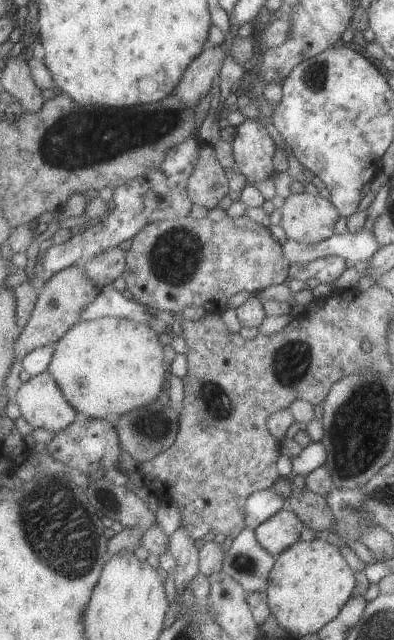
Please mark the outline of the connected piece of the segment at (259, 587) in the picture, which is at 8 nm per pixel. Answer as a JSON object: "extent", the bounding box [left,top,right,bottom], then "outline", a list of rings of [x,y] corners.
{"extent":[221,527,275,594],"outline":[[[244,527],[223,554],[221,571],[240,584],[247,594],[264,591],[275,558],[258,544],[253,528]]]}

